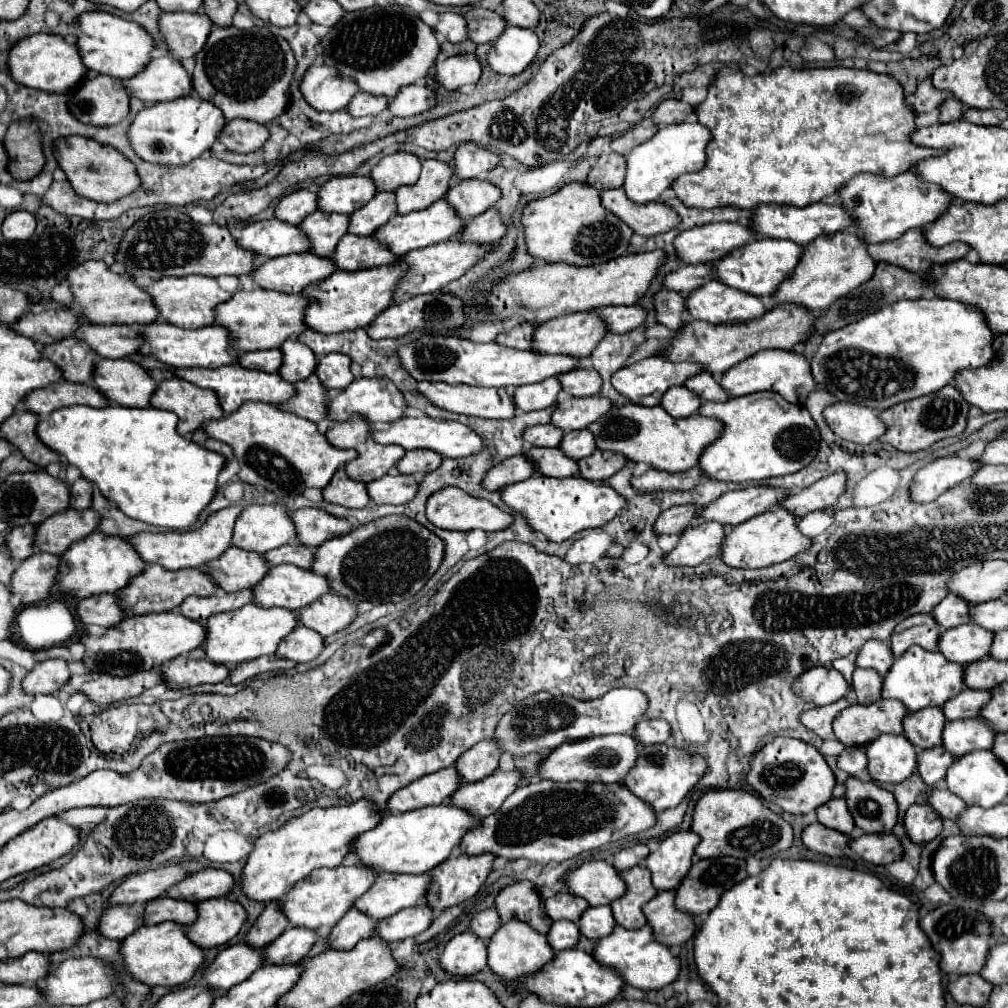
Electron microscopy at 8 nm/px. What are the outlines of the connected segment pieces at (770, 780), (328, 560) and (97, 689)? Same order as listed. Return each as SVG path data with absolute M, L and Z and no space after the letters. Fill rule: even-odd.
M776 737L754 753L750 771L746 773L746 783L764 801L774 803L794 815L804 815L824 805L832 797L832 787L836 785L824 757L812 745L790 737Z
M390 515L324 541L316 549L312 571L330 581L332 591L352 599L402 601L416 595L442 565L442 539L406 515Z
M152 667L150 671L136 671L126 677L116 677L110 673L86 673L86 675L74 675L68 685L74 691L84 693L88 699L100 705L108 705L114 701L122 701L128 697L136 697L142 691L162 683L162 675L158 675L158 667Z

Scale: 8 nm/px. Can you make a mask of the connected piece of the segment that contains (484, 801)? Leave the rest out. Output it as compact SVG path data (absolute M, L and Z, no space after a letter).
M494 771L492 775L484 777L482 781L476 783L464 783L450 795L448 805L452 807L462 807L464 811L470 811L472 815L478 815L478 819L484 819L492 815L504 799L514 793L516 783L520 781L520 773L514 771Z

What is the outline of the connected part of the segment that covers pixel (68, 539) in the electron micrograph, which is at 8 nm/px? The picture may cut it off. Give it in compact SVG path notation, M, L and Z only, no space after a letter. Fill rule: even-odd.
M72 511L52 515L36 531L36 549L52 555L62 555L72 543L86 539L98 529L98 515L94 511Z

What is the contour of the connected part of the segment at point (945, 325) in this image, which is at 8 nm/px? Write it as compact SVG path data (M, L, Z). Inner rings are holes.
M920 297L914 301L906 299L892 303L874 315L866 315L866 319L860 319L858 323L842 327L842 331L830 331L830 335L824 335L824 341L812 357L810 365L818 389L836 395L842 403L858 403L884 411L902 401L924 397L942 389L954 381L954 375L960 369L984 367L990 363L990 359L994 359L992 341L994 333L988 327L982 309L956 299Z

